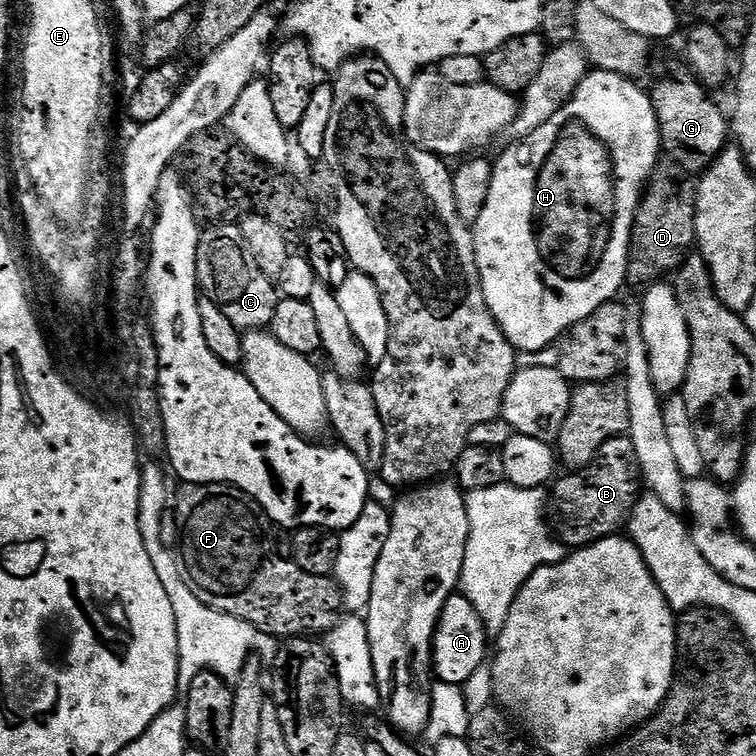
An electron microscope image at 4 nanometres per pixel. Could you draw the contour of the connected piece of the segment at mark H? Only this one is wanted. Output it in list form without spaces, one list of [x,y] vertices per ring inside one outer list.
[[[589,71],[576,93],[560,107],[554,118],[550,118],[550,122],[538,126],[538,130],[525,136],[523,140],[509,143],[509,148],[501,154],[500,161],[495,161],[490,182],[490,198],[486,198],[486,206],[482,206],[482,218],[478,218],[474,225],[476,265],[480,271],[480,288],[484,291],[492,316],[517,353],[537,352],[553,347],[568,329],[594,314],[598,306],[615,301],[619,297],[616,295],[619,294],[620,287],[625,287],[628,279],[628,248],[632,244],[632,223],[648,177],[662,156],[660,127],[656,121],[656,111],[652,108],[652,97],[636,84],[639,83],[635,79],[613,72]]]

